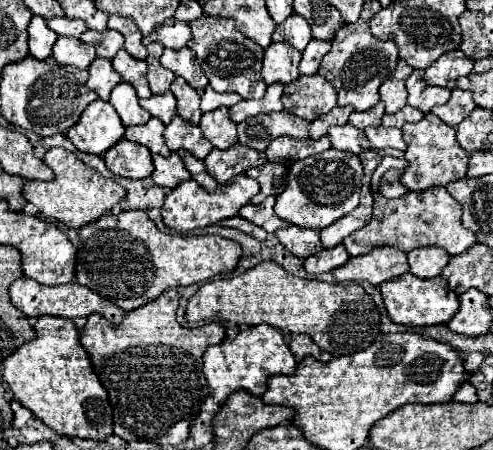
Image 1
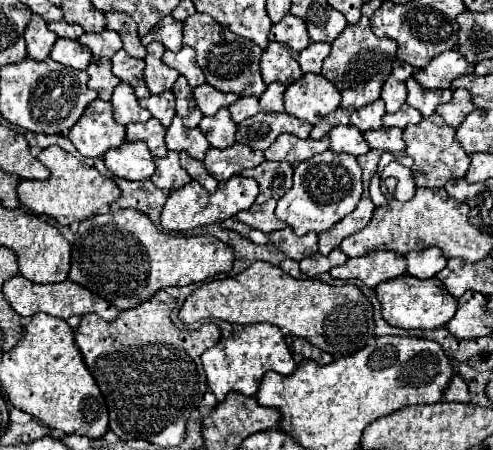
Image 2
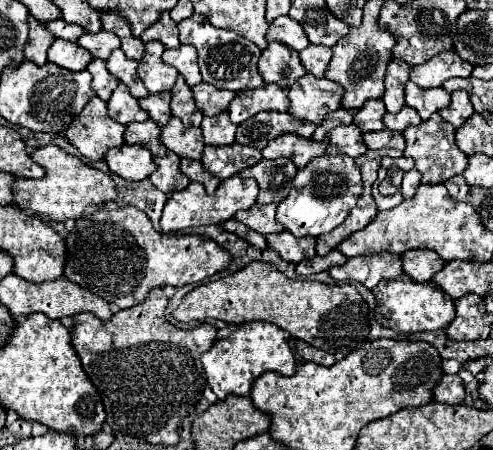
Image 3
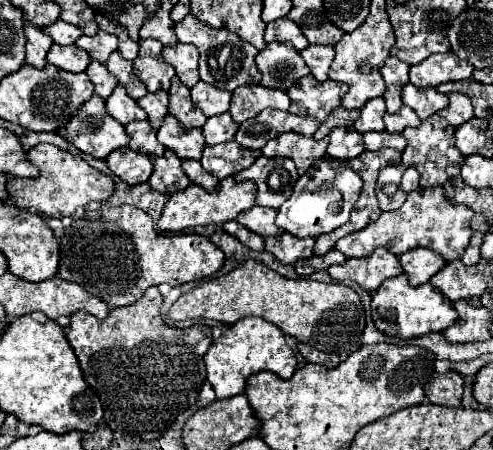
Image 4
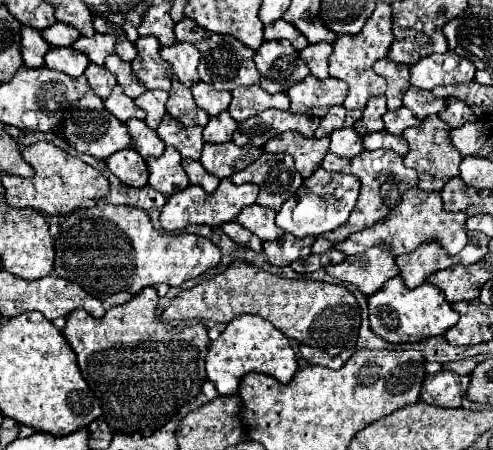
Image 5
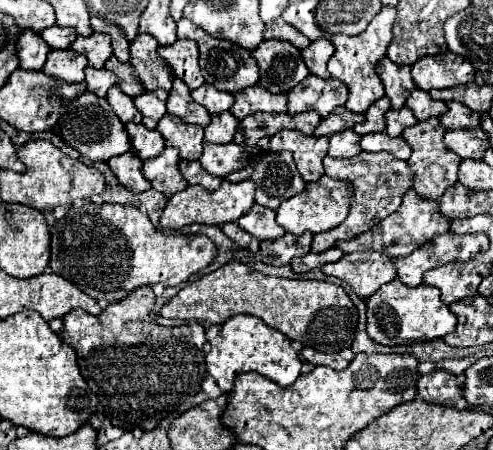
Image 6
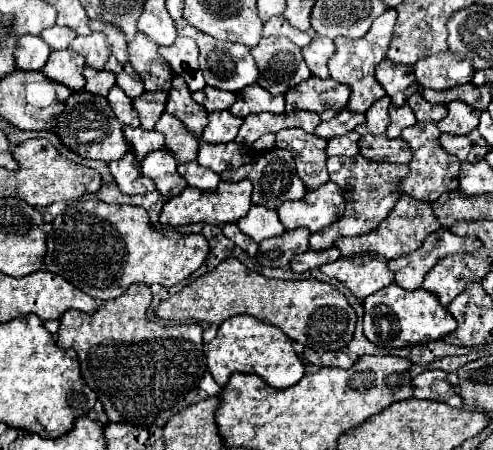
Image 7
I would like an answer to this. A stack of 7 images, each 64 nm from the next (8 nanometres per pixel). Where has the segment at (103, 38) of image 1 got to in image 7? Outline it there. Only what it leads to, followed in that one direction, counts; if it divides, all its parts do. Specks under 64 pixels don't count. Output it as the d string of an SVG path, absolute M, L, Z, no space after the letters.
M94 32L90 36L78 36L70 42L68 48L72 52L80 54L86 60L86 66L90 66L94 70L104 70L104 64L110 56L102 32Z

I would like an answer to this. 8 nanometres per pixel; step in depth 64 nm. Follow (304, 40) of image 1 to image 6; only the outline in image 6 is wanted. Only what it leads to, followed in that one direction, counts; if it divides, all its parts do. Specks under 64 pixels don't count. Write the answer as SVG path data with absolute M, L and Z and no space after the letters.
M274 18L272 22L266 24L264 38L282 38L282 40L288 40L290 44L294 44L300 50L304 50L310 44L310 40L302 32L298 32L290 24L284 24L282 18Z

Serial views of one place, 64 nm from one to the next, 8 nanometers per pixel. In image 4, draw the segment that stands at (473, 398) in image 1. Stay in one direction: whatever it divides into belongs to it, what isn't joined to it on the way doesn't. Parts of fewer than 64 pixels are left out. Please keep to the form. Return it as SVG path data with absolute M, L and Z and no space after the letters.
M450 370L448 374L436 376L426 386L426 400L442 406L460 406L462 402L462 376Z

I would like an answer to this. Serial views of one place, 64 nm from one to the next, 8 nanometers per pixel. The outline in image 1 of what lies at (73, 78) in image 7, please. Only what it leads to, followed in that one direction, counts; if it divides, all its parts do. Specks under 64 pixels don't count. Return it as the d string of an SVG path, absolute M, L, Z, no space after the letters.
M58 38L52 48L52 58L60 64L70 64L86 70L96 58L96 52L92 44L84 44L78 38Z

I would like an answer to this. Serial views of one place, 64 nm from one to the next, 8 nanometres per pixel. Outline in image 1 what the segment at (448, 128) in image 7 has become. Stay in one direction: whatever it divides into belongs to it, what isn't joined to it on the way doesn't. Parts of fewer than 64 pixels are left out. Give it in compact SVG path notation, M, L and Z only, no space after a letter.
M454 88L452 90L452 98L442 104L442 106L436 106L432 108L432 112L442 120L446 122L448 126L458 126L462 120L466 120L470 116L470 112L476 108L474 100L472 100L472 94L468 90L460 90L460 88Z

